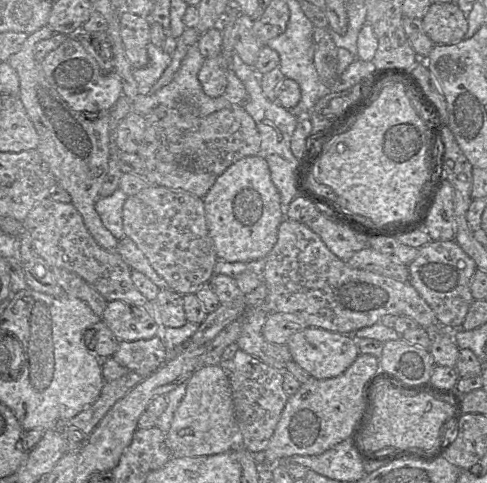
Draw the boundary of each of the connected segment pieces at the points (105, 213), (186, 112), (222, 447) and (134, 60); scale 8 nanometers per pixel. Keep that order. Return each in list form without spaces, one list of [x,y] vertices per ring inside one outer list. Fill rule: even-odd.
[[[118,188],[113,194],[107,197],[99,197],[95,203],[97,211],[103,225],[112,235],[121,240],[125,234],[123,229],[123,206],[127,195]]]
[[[189,104],[175,108],[159,105],[146,116],[146,131],[137,152],[144,160],[145,180],[149,184],[184,190],[204,198],[229,166],[244,157],[261,154],[261,138],[255,121],[242,105],[231,105],[204,117],[198,116]]]
[[[220,365],[199,367],[186,382],[186,393],[175,412],[166,443],[172,457],[199,457],[234,452],[243,447],[232,388]]]
[[[125,12],[120,17],[120,34],[127,59],[134,69],[149,63],[147,45],[150,43],[151,21],[139,15]]]

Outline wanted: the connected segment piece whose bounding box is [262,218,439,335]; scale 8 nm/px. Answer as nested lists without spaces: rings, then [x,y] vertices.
[[[284,218],[277,242],[265,258],[262,282],[268,289],[265,308],[269,313],[293,313],[306,327],[316,326],[343,335],[372,326],[384,315],[410,317],[424,329],[434,329],[439,324],[434,311],[410,282],[349,266],[303,223]]]

